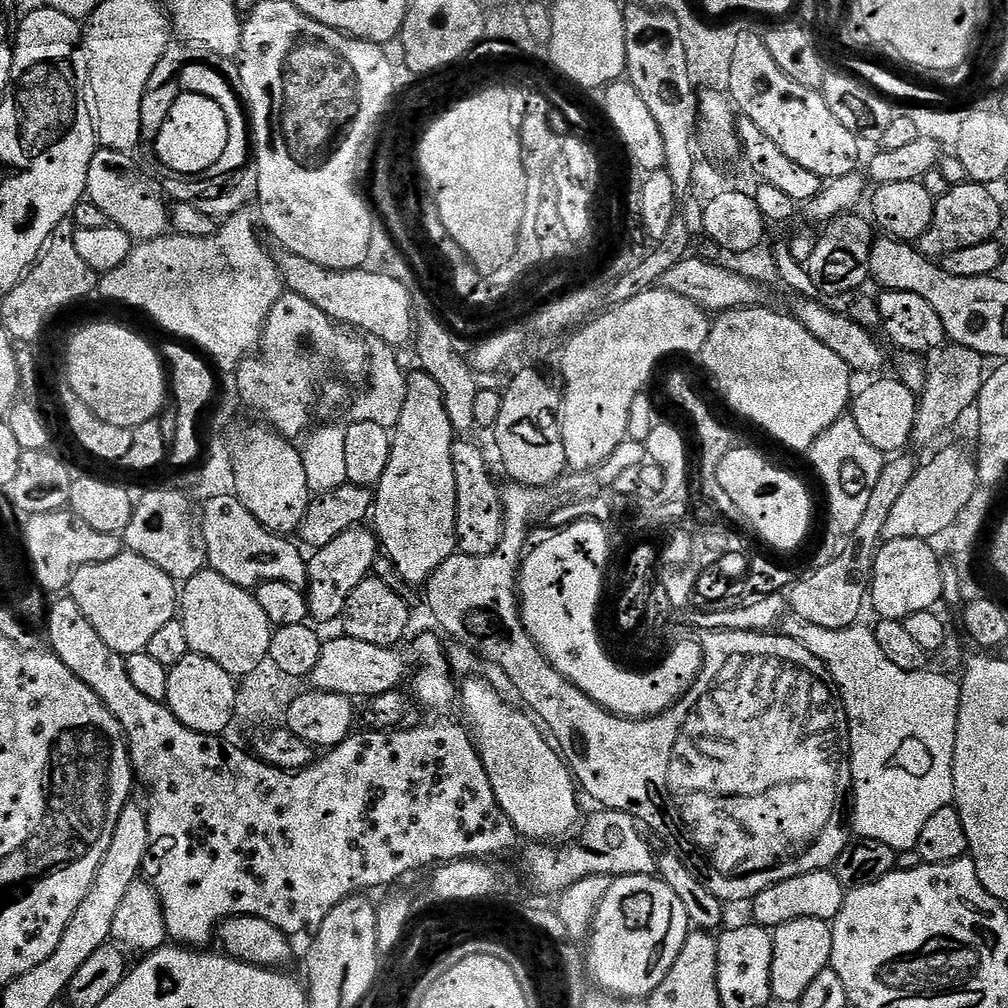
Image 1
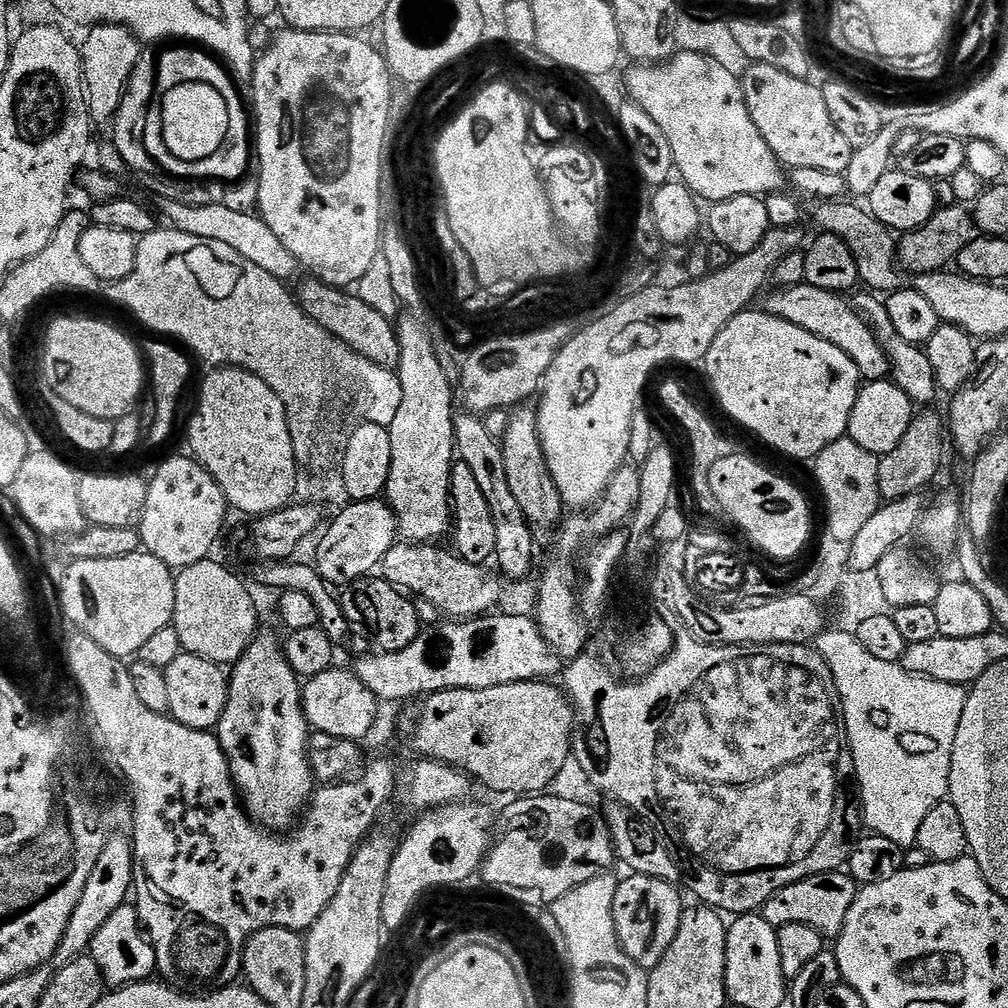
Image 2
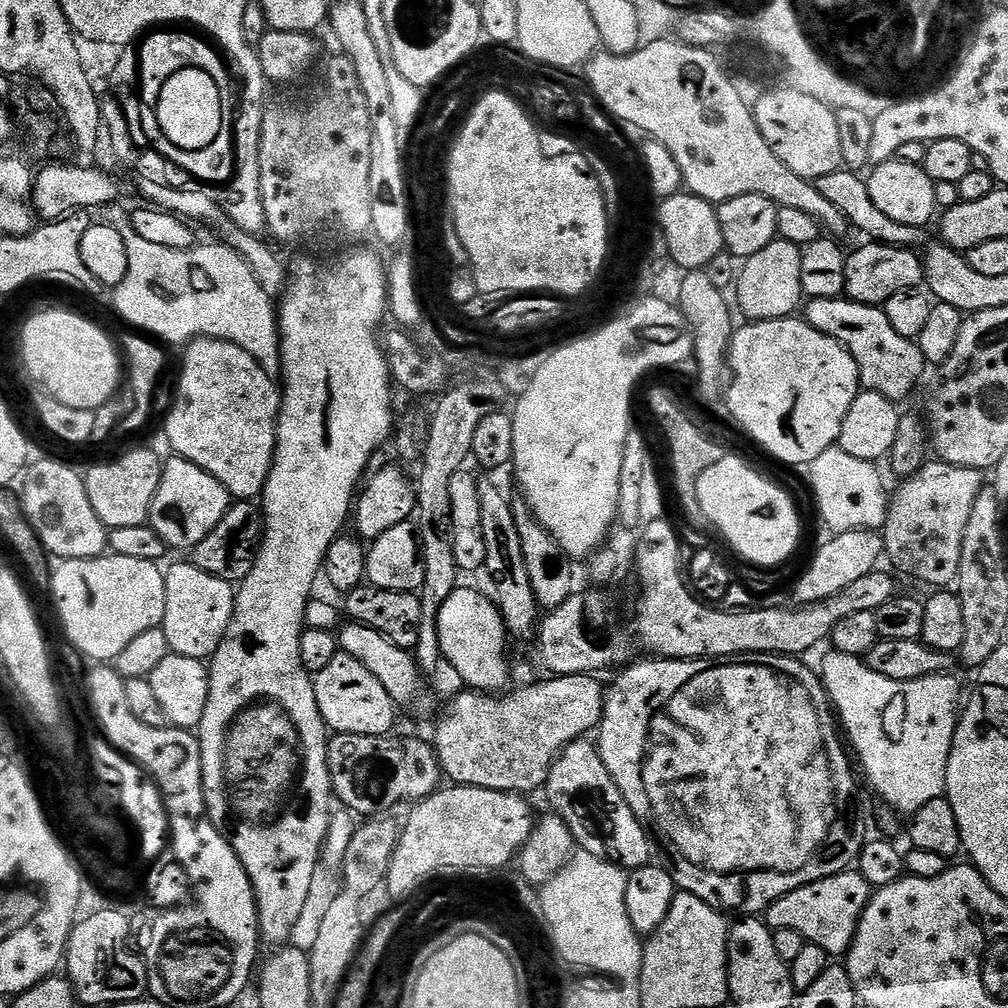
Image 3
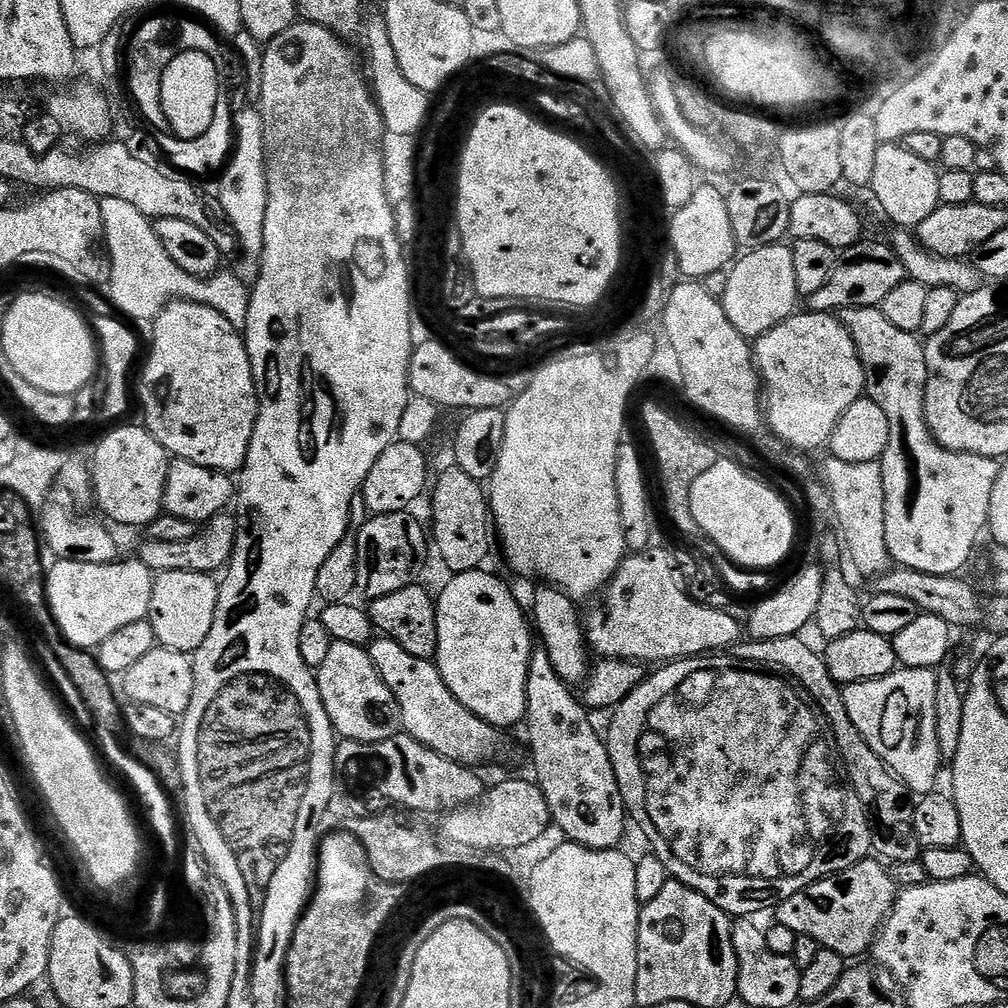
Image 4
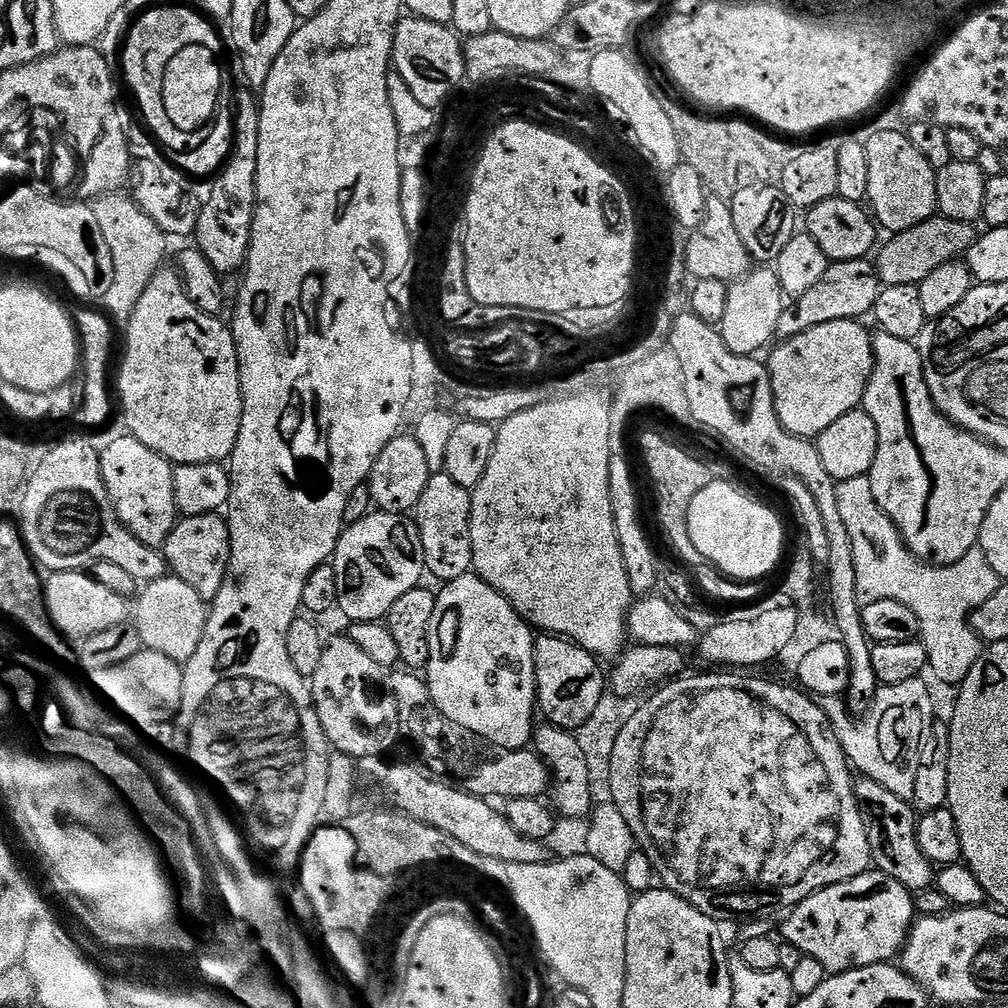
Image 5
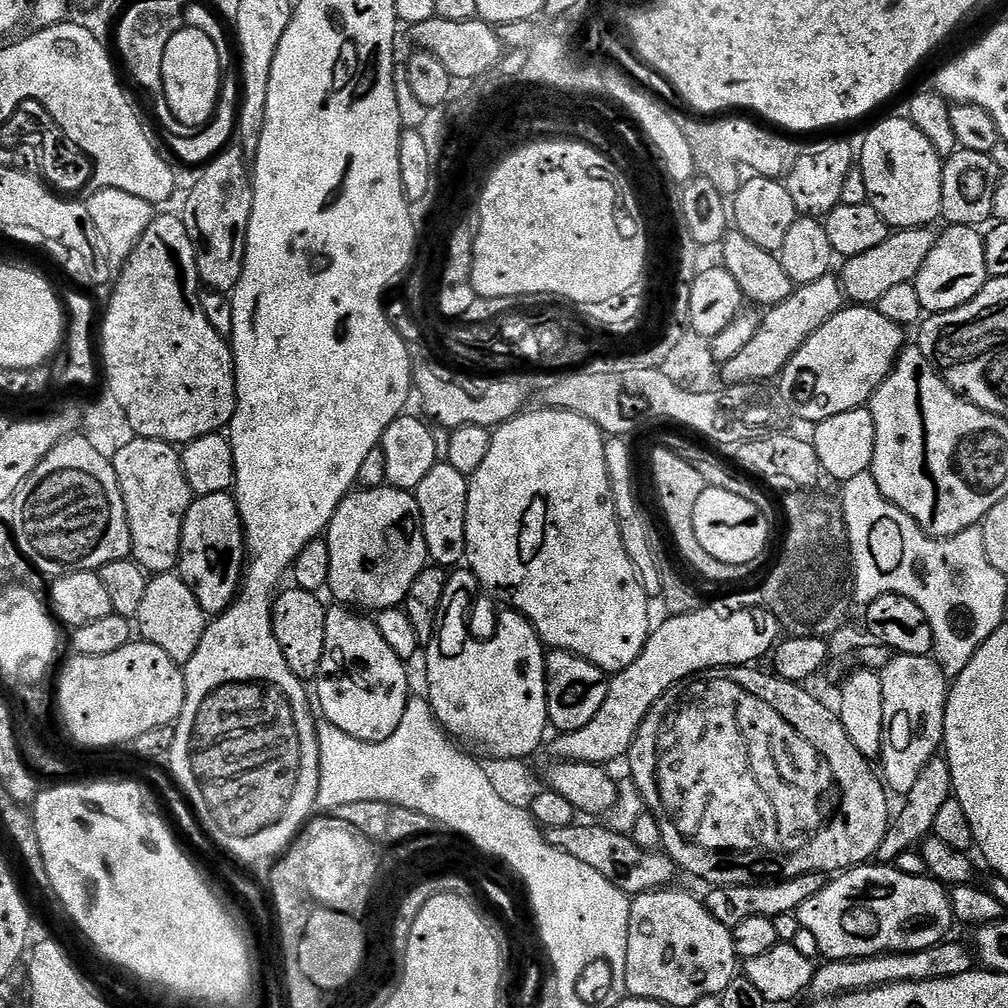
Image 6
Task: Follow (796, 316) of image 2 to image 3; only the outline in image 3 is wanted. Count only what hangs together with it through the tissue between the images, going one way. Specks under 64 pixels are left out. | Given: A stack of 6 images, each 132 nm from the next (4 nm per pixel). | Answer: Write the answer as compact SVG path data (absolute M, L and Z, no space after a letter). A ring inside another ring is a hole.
M835 296L834 298L818 298L817 300L809 299L803 305L802 316L810 326L814 326L814 330L818 330L843 344L844 349L851 354L858 366L861 389L877 392L891 400L903 402L915 390L916 383L923 378L926 361L919 343L902 338L902 334L898 334L898 330L894 330L894 326L890 326L890 318L886 318L883 307L875 304L859 304L853 300Z

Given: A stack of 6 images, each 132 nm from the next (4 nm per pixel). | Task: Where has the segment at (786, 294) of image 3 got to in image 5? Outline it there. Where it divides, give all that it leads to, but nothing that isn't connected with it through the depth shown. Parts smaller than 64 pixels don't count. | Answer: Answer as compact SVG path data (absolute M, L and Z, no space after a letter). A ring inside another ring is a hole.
M753 267L741 280L734 280L728 284L726 311L718 321L720 336L726 342L726 346L730 346L730 350L734 350L736 354L756 356L777 339L778 318L782 318L785 307L786 297L775 267Z

